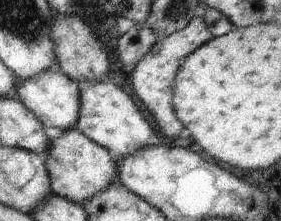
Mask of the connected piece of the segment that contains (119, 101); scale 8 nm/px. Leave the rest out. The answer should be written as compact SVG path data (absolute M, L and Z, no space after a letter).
M110 80L76 82L80 91L80 114L74 128L107 148L116 158L122 158L145 146L159 146L160 139L153 125L143 117L131 96Z

